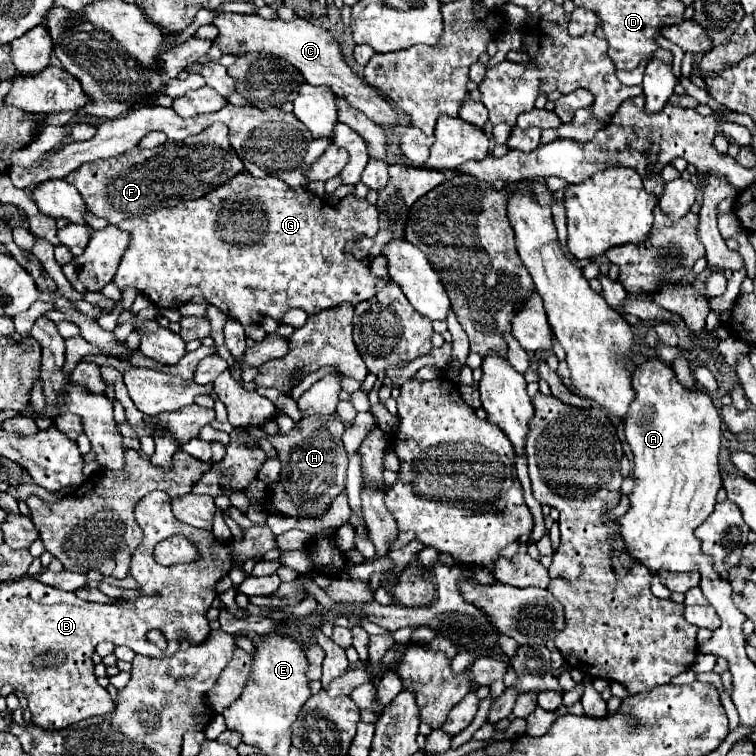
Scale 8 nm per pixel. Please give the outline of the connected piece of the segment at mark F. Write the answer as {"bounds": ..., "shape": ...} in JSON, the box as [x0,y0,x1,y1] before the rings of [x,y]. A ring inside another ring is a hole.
{"bounds":[65,122,245,224],"shape":[[[215,122],[213,126],[183,142],[167,140],[163,146],[151,150],[135,146],[117,158],[89,162],[73,170],[65,180],[79,190],[87,208],[95,216],[105,218],[109,224],[119,224],[125,218],[153,214],[161,208],[201,198],[205,192],[229,182],[235,174],[245,172],[243,162],[229,144],[227,132],[229,130],[223,122]]]}

